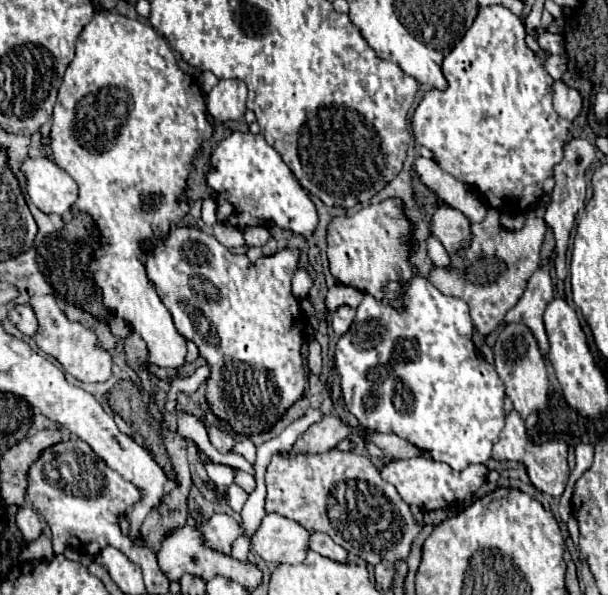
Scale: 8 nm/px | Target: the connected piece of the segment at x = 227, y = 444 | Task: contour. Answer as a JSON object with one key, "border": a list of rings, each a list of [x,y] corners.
{"border":[[[208,427],[208,435],[210,435],[210,443],[220,451],[220,453],[228,453],[234,447],[234,435],[224,431],[222,427]]]}

